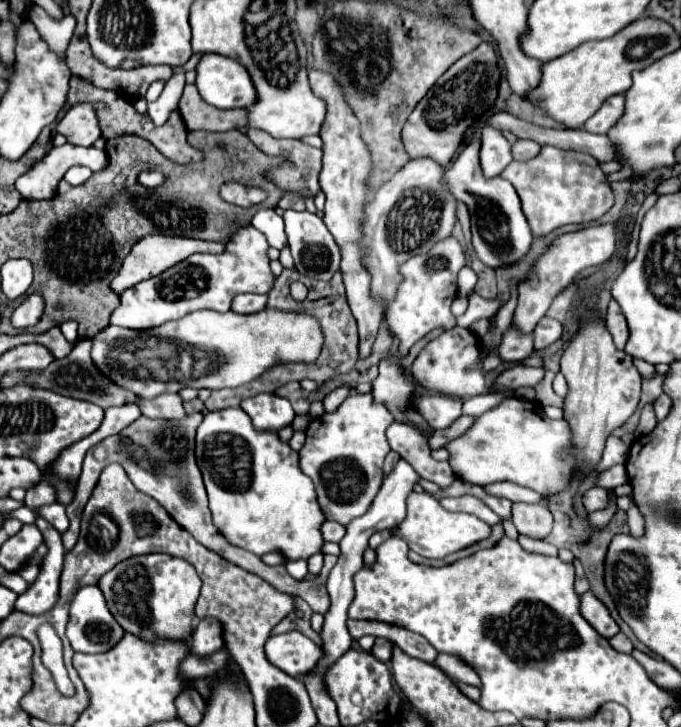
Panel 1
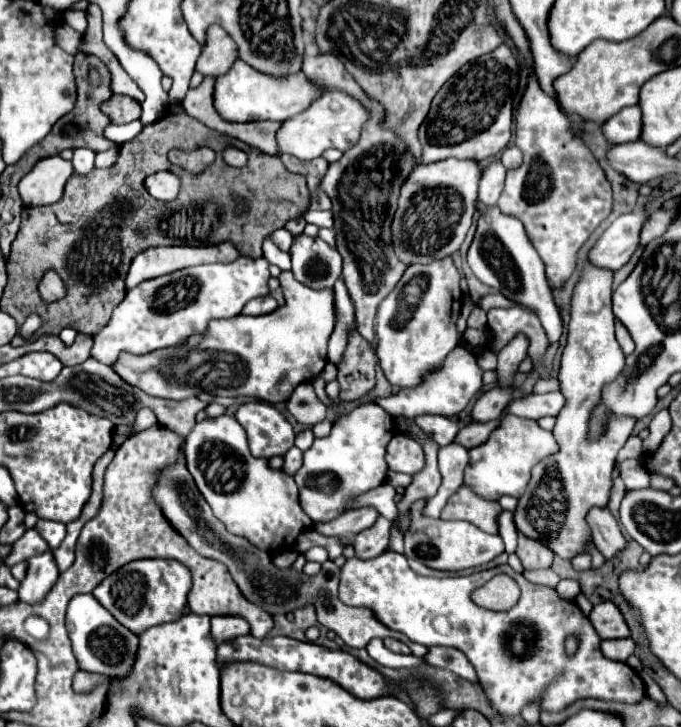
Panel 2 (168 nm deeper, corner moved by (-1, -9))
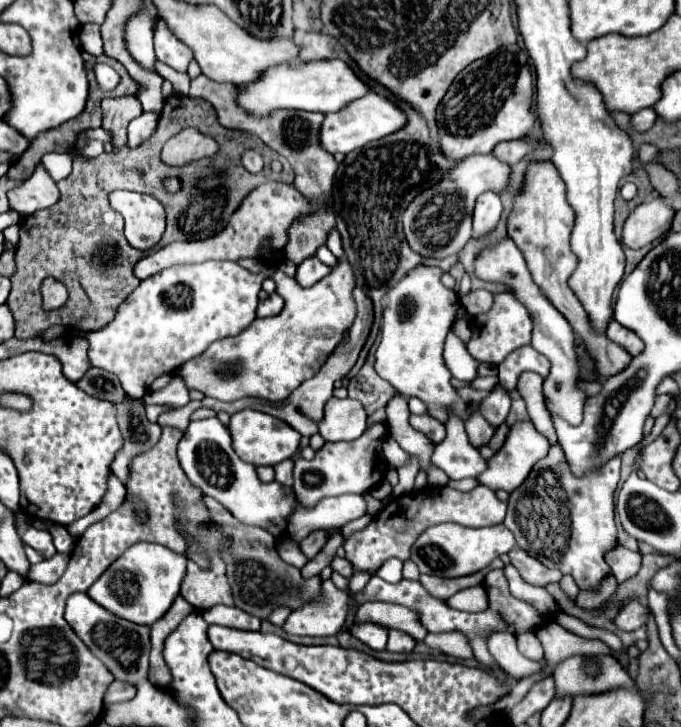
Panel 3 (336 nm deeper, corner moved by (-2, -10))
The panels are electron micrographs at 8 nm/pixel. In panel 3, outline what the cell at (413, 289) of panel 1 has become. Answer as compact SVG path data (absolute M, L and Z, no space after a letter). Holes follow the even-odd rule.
M418 266L388 292L382 316L382 340L376 350L376 372L402 396L420 398L426 404L428 414L446 424L450 412L458 414L462 420L470 412L468 404L452 388L452 376L446 370L442 358L444 340L454 322L456 310L460 308L460 302L454 290L440 282L440 276L440 268Z

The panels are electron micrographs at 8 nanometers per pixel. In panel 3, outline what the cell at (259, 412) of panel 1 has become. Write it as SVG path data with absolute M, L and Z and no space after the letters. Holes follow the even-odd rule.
M242 410L236 412L230 420L230 436L232 436L232 446L234 452L248 464L252 466L276 466L278 462L284 462L292 456L296 456L298 446L300 446L300 434L288 426L286 422L264 414L264 412L256 412L256 410Z

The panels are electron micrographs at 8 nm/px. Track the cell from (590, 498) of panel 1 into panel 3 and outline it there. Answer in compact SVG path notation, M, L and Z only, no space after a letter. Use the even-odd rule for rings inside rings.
M616 546L612 552L606 554L606 562L612 568L614 578L620 582L630 580L634 574L638 574L640 566L642 566L642 556L638 552L626 550L622 546Z

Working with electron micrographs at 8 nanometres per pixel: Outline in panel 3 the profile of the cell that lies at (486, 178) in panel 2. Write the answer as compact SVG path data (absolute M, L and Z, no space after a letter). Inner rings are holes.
M484 192L478 196L476 200L476 208L474 208L474 232L472 238L482 238L486 234L490 234L500 220L502 214L502 202L500 196L494 192Z

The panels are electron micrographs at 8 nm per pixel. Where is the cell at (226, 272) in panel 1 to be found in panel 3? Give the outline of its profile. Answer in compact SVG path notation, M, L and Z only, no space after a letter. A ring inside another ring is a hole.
M200 262L170 266L142 280L140 286L122 302L116 318L104 330L84 334L84 338L90 342L88 356L92 366L116 374L126 394L140 400L158 376L170 374L184 362L200 356L212 342L226 336L236 336L248 328L256 320L258 292L262 288L262 282L272 274L272 270L272 264L264 264L260 274L252 274L236 262Z

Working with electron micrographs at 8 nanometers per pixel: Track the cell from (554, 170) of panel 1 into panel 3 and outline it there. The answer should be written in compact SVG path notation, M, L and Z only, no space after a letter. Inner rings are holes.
M550 162L530 164L526 172L526 186L520 196L516 196L514 210L508 220L508 236L518 244L526 258L526 266L534 278L534 282L540 286L546 298L550 298L552 306L562 312L562 316L570 322L574 332L582 338L586 352L596 362L598 374L602 378L610 378L612 374L620 374L632 360L632 356L618 346L616 342L610 342L606 334L596 332L586 316L586 310L582 308L580 300L568 286L568 278L574 272L578 258L570 250L570 232L574 226L574 210L566 202L566 186Z

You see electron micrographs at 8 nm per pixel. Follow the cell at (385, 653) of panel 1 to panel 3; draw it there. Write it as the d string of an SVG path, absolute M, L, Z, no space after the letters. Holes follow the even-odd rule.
M390 630L388 646L386 646L390 652L412 652L414 646L416 646L416 640L410 638L406 632L402 632L402 630Z

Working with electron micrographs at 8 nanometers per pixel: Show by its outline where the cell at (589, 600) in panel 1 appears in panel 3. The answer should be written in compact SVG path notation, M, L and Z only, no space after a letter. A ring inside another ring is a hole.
M628 602L616 616L616 626L624 632L638 630L644 626L650 618L650 608L646 608L642 602Z

